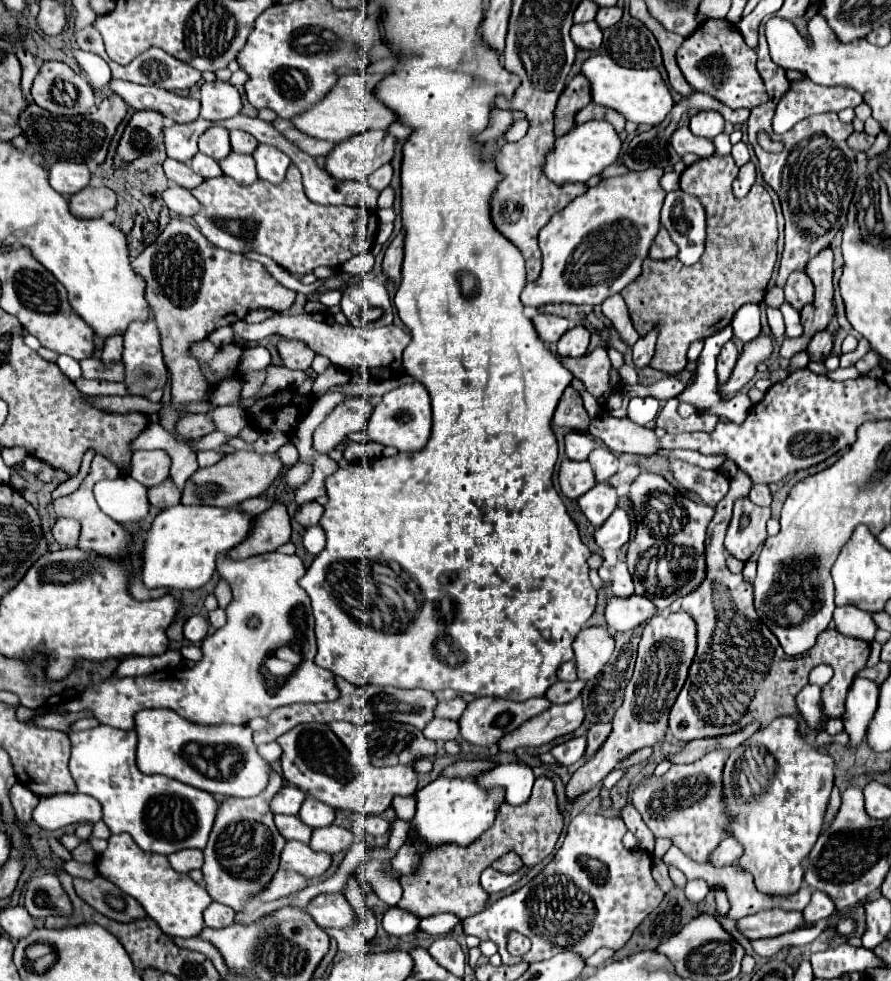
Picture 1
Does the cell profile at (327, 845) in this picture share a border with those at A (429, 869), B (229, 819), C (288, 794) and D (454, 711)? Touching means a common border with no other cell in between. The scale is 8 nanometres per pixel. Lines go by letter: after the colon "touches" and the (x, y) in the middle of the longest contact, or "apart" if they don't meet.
A: apart
B: apart
C: apart
D: apart

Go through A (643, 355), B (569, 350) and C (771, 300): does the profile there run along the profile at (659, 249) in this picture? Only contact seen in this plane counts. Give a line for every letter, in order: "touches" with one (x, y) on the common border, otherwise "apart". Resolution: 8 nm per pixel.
A: apart
B: apart
C: apart

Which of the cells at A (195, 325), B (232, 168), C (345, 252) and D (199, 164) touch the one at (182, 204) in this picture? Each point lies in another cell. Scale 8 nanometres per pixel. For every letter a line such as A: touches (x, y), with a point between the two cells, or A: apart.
A: touches (181, 217)
B: apart
C: touches (197, 200)
D: apart

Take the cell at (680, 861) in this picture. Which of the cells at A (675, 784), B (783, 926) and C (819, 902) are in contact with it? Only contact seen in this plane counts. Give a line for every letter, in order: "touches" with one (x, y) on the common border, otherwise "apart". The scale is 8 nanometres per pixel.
A: touches (689, 857)
B: touches (770, 908)
C: touches (809, 901)

